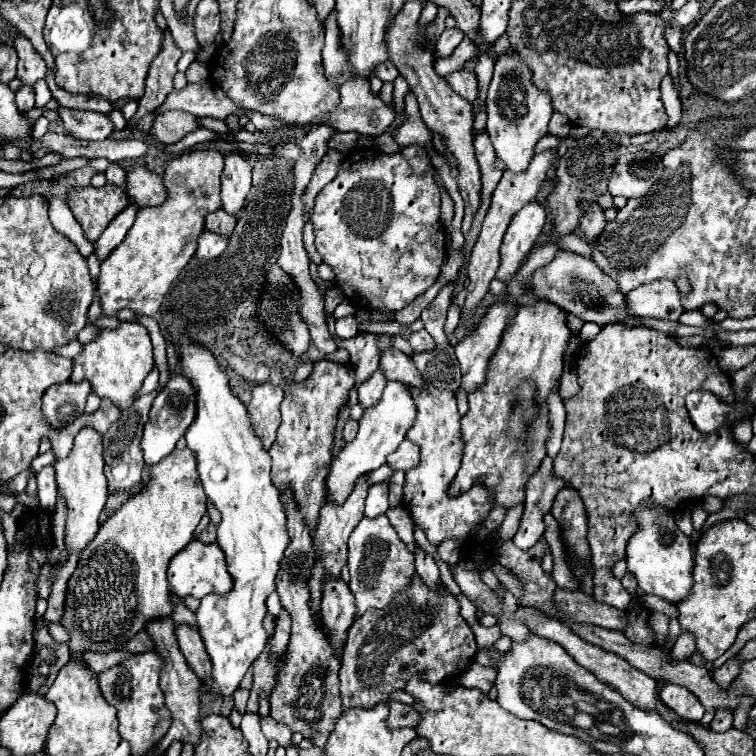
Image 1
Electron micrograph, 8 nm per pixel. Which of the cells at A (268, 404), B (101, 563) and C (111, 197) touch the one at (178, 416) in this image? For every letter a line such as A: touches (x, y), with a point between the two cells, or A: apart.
A: apart
B: touches (167, 455)
C: apart

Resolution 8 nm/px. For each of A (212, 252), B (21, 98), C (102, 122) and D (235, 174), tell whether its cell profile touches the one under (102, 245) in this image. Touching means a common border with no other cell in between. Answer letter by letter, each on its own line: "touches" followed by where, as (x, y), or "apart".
A: apart
B: apart
C: apart
D: apart

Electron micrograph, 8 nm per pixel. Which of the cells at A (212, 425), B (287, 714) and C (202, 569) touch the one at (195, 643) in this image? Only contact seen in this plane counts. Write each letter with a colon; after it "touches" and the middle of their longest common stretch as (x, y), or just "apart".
A: touches (206, 653)
B: apart
C: apart

